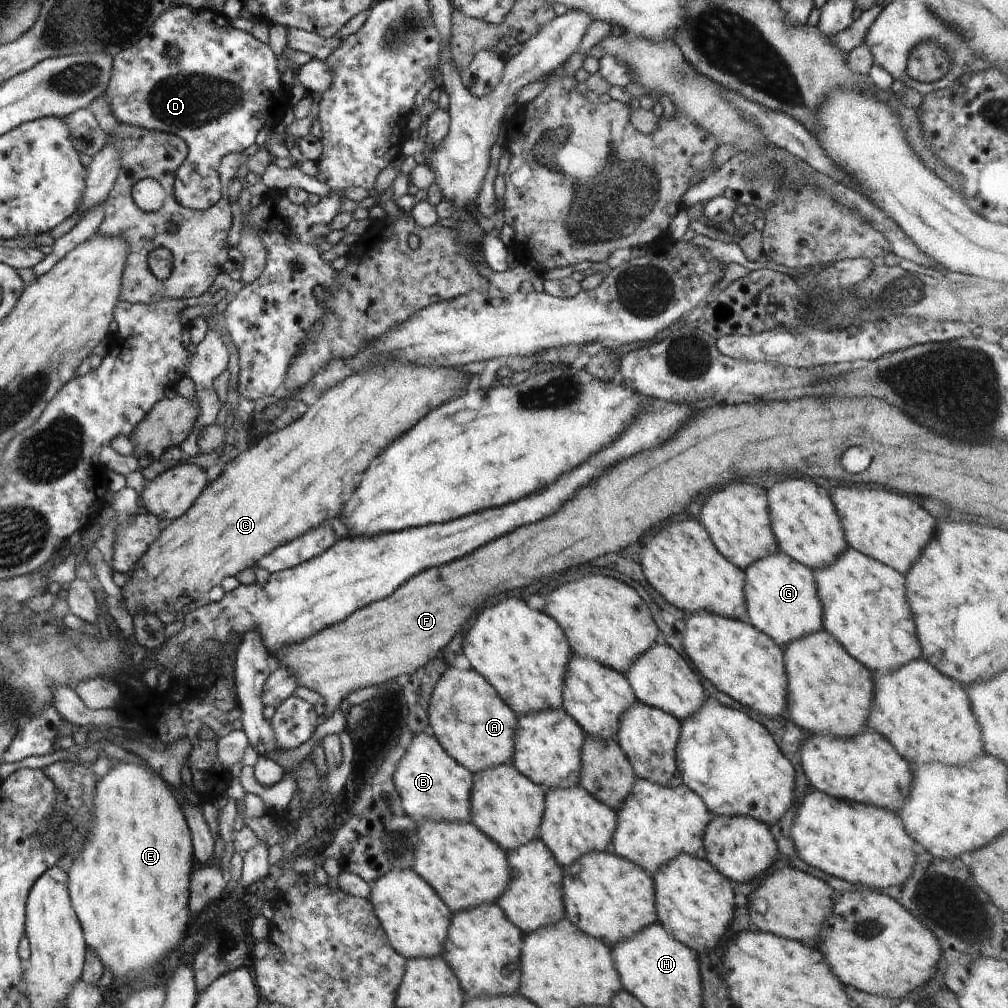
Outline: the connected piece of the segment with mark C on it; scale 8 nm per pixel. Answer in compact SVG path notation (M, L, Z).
M394 360L372 368L368 366L366 372L354 373L338 386L324 391L300 420L264 436L255 446L231 460L228 468L209 483L185 514L161 530L121 588L124 608L132 616L140 612L144 615L160 611L178 613L182 602L192 604L201 597L208 597L212 587L220 585L226 577L236 577L243 570L253 568L280 545L320 527L324 520L340 516L344 502L360 484L368 464L396 438L413 428L422 416L470 390L474 376L458 366L418 366Z

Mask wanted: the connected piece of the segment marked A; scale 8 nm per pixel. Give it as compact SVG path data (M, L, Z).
M448 668L440 682L434 688L432 702L428 707L429 724L434 729L434 736L440 746L458 764L466 767L472 774L505 765L513 760L515 751L515 734L517 733L518 716L496 692L496 689L474 669L461 670Z

